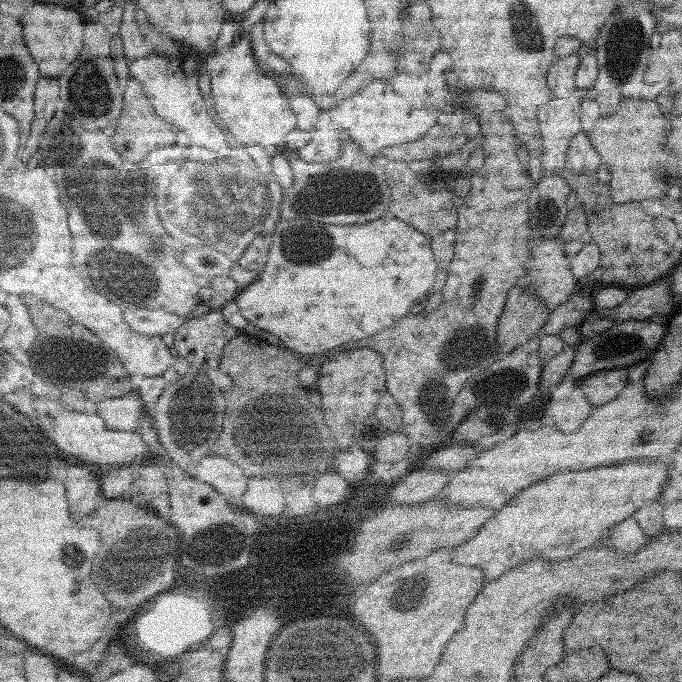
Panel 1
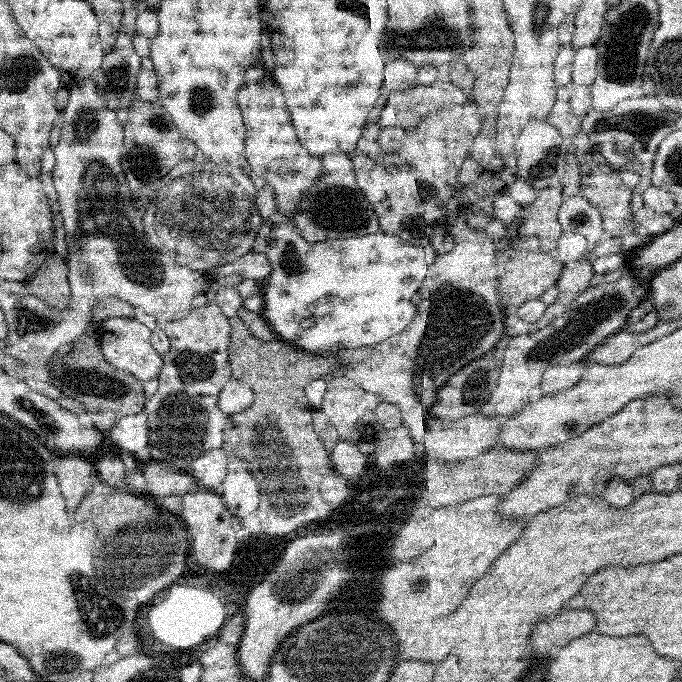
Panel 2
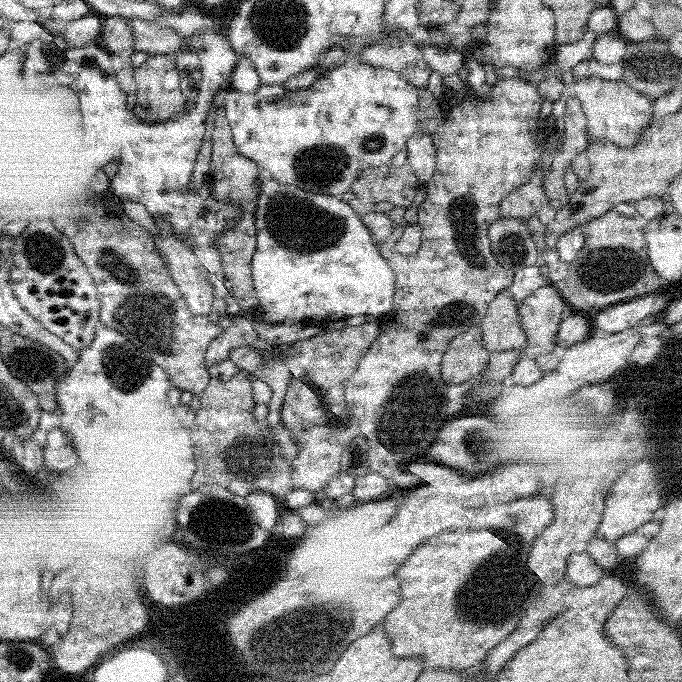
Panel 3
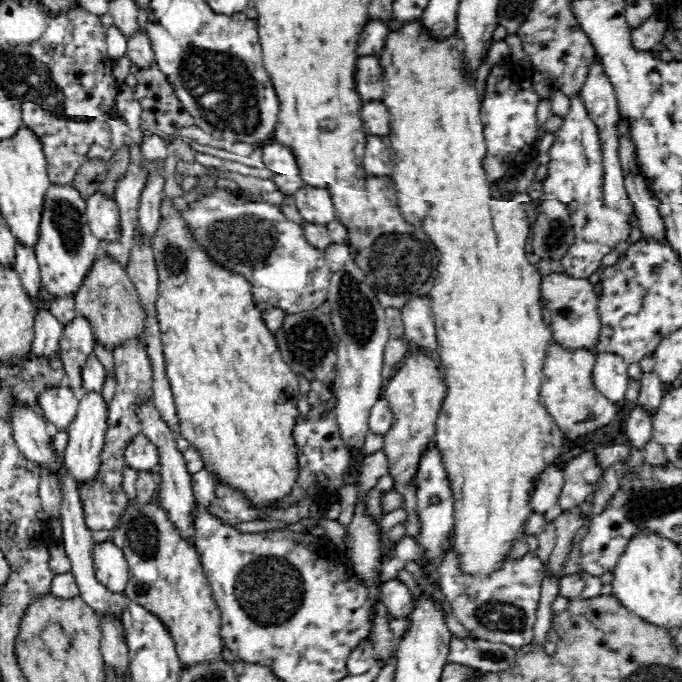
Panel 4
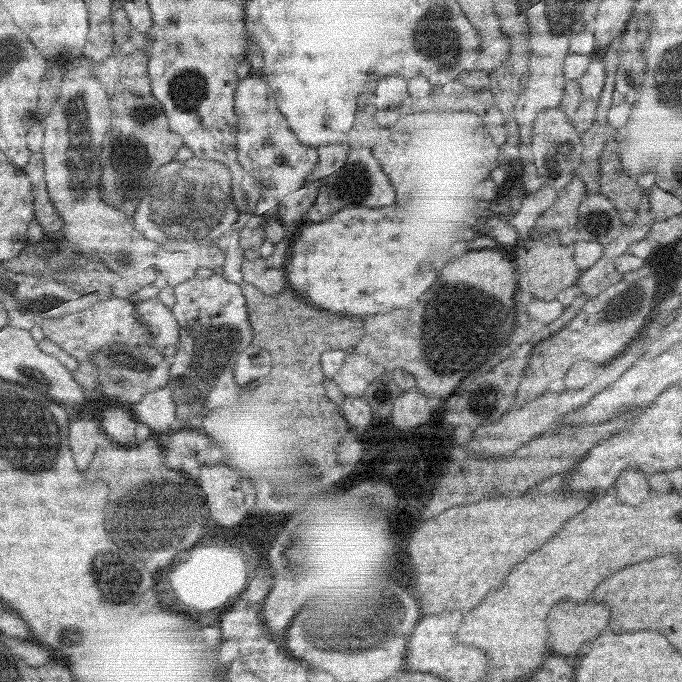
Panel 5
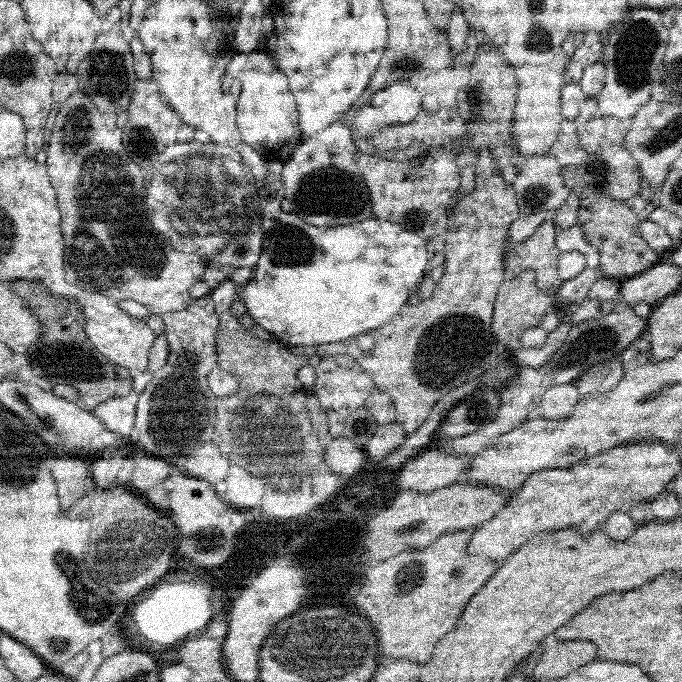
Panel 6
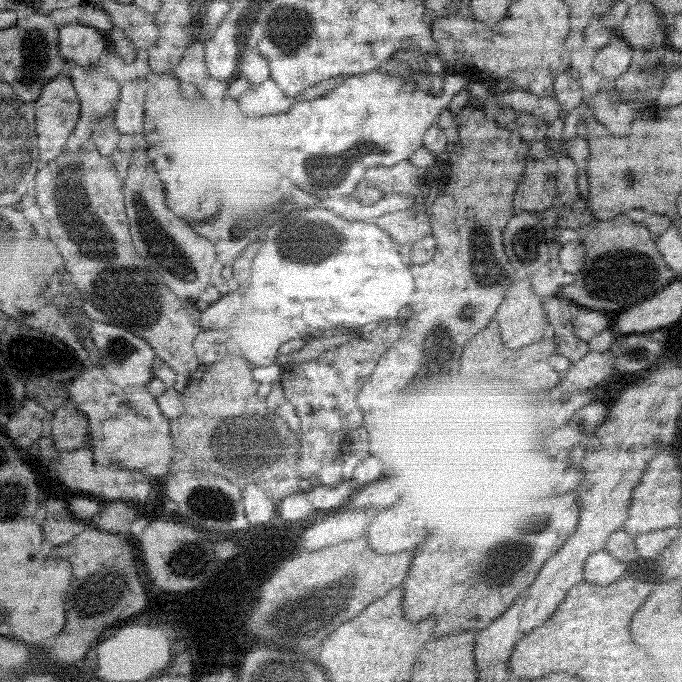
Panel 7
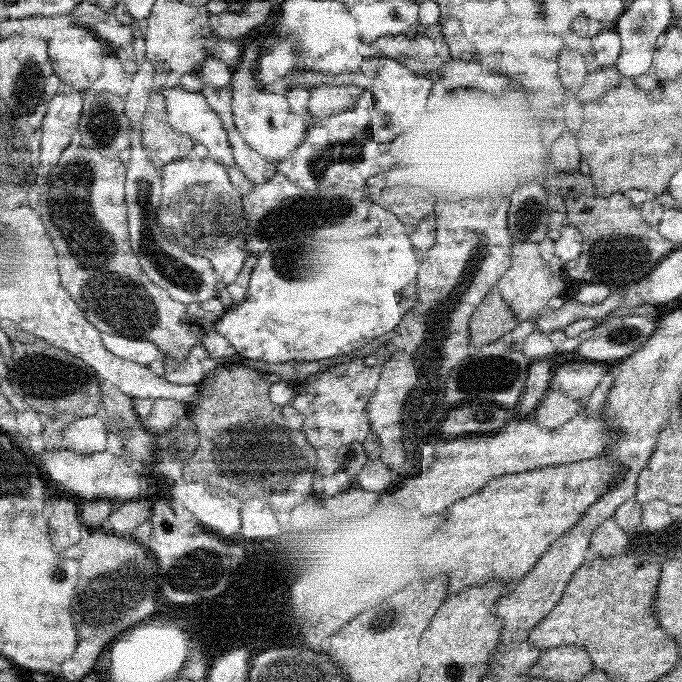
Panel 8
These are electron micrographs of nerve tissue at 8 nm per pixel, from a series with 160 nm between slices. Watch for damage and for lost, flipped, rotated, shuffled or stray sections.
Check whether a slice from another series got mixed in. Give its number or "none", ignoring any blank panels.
4

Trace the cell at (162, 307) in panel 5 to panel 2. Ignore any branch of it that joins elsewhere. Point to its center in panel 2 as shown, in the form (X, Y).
(127, 342)

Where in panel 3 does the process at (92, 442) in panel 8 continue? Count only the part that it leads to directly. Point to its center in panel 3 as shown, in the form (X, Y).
(62, 457)

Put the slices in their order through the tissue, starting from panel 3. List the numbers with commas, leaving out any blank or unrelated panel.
3, 7, 8, 1, 6, 2, 5

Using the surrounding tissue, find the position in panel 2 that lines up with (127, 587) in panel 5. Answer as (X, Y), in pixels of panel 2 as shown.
(117, 612)

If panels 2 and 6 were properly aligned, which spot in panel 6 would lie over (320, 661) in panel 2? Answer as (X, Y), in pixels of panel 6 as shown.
(318, 644)

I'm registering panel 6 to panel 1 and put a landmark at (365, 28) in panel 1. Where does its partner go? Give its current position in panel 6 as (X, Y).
(379, 26)

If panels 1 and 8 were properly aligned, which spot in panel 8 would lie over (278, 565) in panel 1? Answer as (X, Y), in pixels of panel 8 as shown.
(266, 583)

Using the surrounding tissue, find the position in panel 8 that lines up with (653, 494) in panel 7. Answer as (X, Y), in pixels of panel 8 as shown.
(651, 478)

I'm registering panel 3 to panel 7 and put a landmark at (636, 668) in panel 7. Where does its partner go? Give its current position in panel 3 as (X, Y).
(627, 658)

